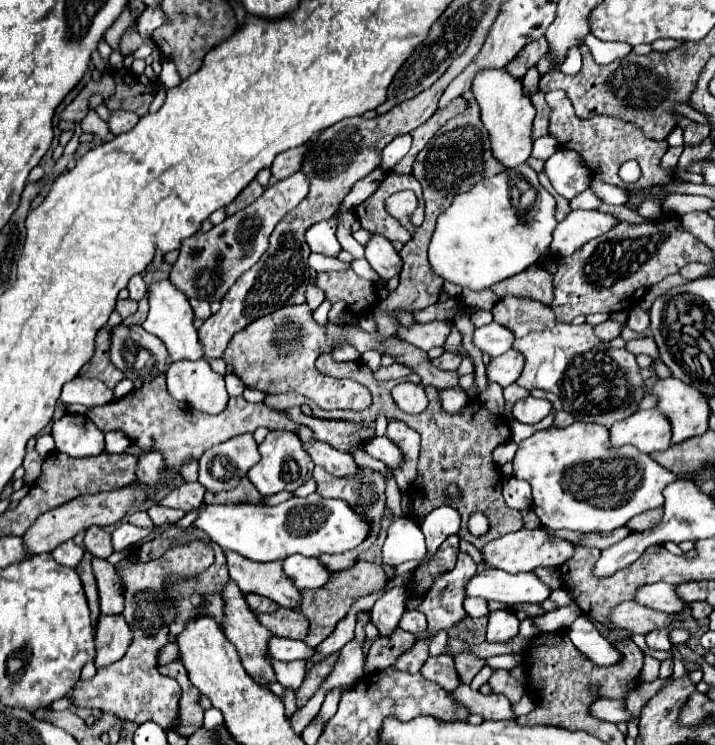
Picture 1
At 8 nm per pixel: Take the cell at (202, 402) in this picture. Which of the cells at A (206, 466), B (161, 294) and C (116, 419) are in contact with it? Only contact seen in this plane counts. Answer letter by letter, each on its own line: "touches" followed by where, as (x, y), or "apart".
A: apart
B: touches (187, 359)
C: touches (189, 404)

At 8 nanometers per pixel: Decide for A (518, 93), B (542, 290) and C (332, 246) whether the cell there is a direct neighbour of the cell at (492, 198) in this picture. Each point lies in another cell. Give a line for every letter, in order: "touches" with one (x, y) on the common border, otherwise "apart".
A: touches (516, 166)
B: touches (515, 274)
C: apart

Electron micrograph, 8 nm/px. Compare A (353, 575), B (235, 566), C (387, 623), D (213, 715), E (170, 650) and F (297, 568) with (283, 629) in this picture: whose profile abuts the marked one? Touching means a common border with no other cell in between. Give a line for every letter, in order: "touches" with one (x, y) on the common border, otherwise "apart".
A: touches (308, 620)
B: touches (287, 608)
C: apart
D: apart
E: apart
F: apart

